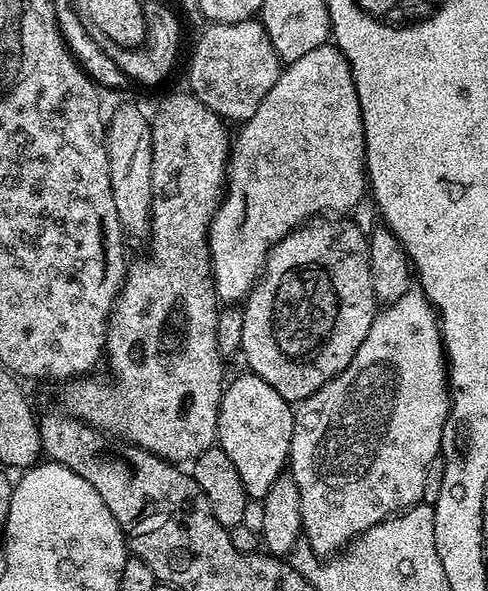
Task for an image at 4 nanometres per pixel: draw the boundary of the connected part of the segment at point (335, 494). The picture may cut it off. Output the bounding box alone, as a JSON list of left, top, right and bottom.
[288,290,449,558]

